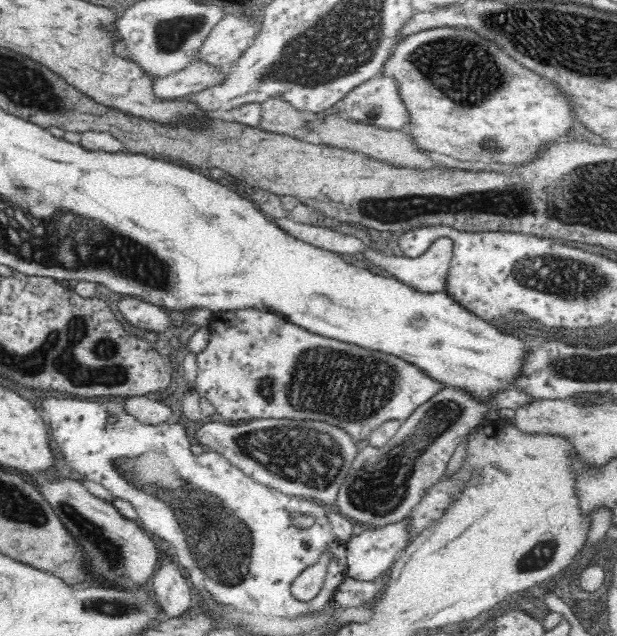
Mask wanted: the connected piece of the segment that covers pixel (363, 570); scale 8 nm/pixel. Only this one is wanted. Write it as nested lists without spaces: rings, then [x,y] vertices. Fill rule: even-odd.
[[[408,516],[396,524],[382,527],[365,527],[364,532],[344,544],[347,555],[347,576],[359,581],[376,581],[387,578],[387,573],[399,553],[408,546]]]

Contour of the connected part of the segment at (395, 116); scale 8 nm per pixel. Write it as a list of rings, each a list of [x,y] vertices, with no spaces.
[[[376,75],[371,79],[366,79],[366,82],[360,83],[349,91],[342,99],[342,102],[335,104],[332,111],[346,120],[368,126],[378,126],[380,129],[392,131],[405,132],[407,131],[408,124],[412,122],[410,112],[408,112],[404,99],[400,95],[396,79],[386,75]]]

